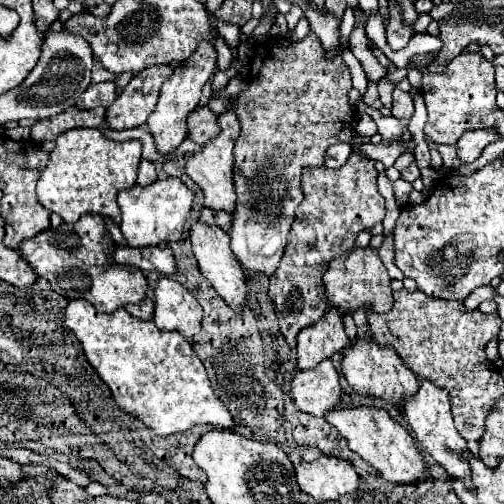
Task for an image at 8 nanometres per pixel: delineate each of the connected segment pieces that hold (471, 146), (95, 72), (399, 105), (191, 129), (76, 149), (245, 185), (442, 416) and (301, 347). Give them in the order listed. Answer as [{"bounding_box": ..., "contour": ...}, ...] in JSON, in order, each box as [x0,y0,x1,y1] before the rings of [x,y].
[{"bounding_box":[457,130,499,164],"contour":[[[473,130],[473,132],[465,132],[465,136],[459,138],[457,146],[457,158],[467,164],[473,162],[481,156],[483,148],[491,142],[495,142],[499,136],[493,130]]]},{"bounding_box":[91,62,118,83],"contour":[[[94,62],[94,66],[91,71],[91,82],[100,83],[104,81],[114,81],[118,77],[117,74],[113,74],[103,67],[100,62]]]},{"bounding_box":[393,88,413,122],"contour":[[[393,88],[393,116],[403,118],[405,122],[409,122],[409,118],[413,116],[413,100],[409,92],[403,92],[401,88]]]},{"bounding_box":[187,106,219,146],"contour":[[[197,106],[189,114],[187,132],[189,132],[189,138],[195,144],[201,146],[201,144],[209,142],[217,134],[217,130],[219,130],[219,126],[217,126],[217,114],[211,112],[207,106]]]},{"bounding_box":[37,128,139,224],"contour":[[[71,128],[55,140],[55,148],[51,150],[49,162],[37,182],[37,200],[69,224],[77,222],[87,212],[111,216],[119,224],[121,216],[117,206],[117,192],[135,184],[139,160],[139,140],[115,142],[105,138],[101,130],[95,128]]]},{"bounding_box":[229,34,353,276],"contour":[[[307,34],[301,42],[275,40],[279,50],[261,50],[261,44],[251,58],[251,72],[247,88],[231,98],[229,110],[233,110],[241,124],[241,136],[235,144],[235,166],[233,166],[233,186],[237,194],[235,210],[231,212],[233,224],[229,230],[231,250],[245,270],[263,272],[271,276],[283,250],[287,246],[287,236],[291,224],[295,222],[295,210],[303,200],[301,192],[301,172],[303,168],[323,166],[323,154],[327,146],[337,142],[351,142],[353,130],[353,110],[349,106],[351,74],[341,56],[329,60],[321,52],[321,40],[315,34]]]},{"bounding_box":[401,378,469,478],"contour":[[[419,378],[419,390],[413,396],[405,396],[405,400],[401,402],[401,410],[405,420],[409,422],[409,426],[415,432],[415,440],[417,446],[423,448],[425,452],[429,452],[433,456],[435,462],[439,462],[449,476],[459,476],[459,478],[469,478],[469,448],[467,442],[459,436],[455,424],[453,424],[453,416],[451,416],[451,406],[449,406],[449,394],[445,392],[445,388],[435,386],[431,380],[427,378]]]},{"bounding_box":[297,308,349,368],"contour":[[[329,308],[317,324],[303,328],[297,336],[297,366],[315,368],[321,360],[331,358],[349,344],[343,320],[337,308]]]}]

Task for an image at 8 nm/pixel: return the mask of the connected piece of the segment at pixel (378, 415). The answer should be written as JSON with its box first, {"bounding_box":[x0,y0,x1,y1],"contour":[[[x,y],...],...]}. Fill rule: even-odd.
{"bounding_box":[325,404,425,484],"contour":[[[339,404],[337,408],[331,408],[325,414],[325,420],[329,424],[333,424],[339,434],[347,440],[349,448],[353,452],[357,452],[365,462],[369,462],[373,468],[377,468],[377,472],[393,484],[399,482],[417,482],[423,476],[425,470],[425,462],[419,454],[419,450],[415,448],[415,442],[411,438],[411,434],[395,420],[389,416],[387,410],[383,408],[369,408],[369,406],[345,406]]]}

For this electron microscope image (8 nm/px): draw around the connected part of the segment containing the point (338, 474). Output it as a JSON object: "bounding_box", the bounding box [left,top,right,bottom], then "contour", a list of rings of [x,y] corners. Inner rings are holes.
{"bounding_box":[295,454,359,502],"contour":[[[325,454],[313,462],[301,460],[295,466],[295,476],[299,488],[317,502],[335,500],[347,492],[355,492],[359,486],[359,476],[347,460]]]}

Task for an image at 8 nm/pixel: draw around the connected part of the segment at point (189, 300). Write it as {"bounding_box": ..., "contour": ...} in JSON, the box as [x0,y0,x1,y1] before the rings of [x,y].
{"bounding_box":[153,276,201,340],"contour":[[[161,276],[153,290],[155,294],[155,314],[153,322],[161,330],[177,330],[187,340],[199,332],[201,326],[201,306],[195,296],[179,282],[169,276]]]}

